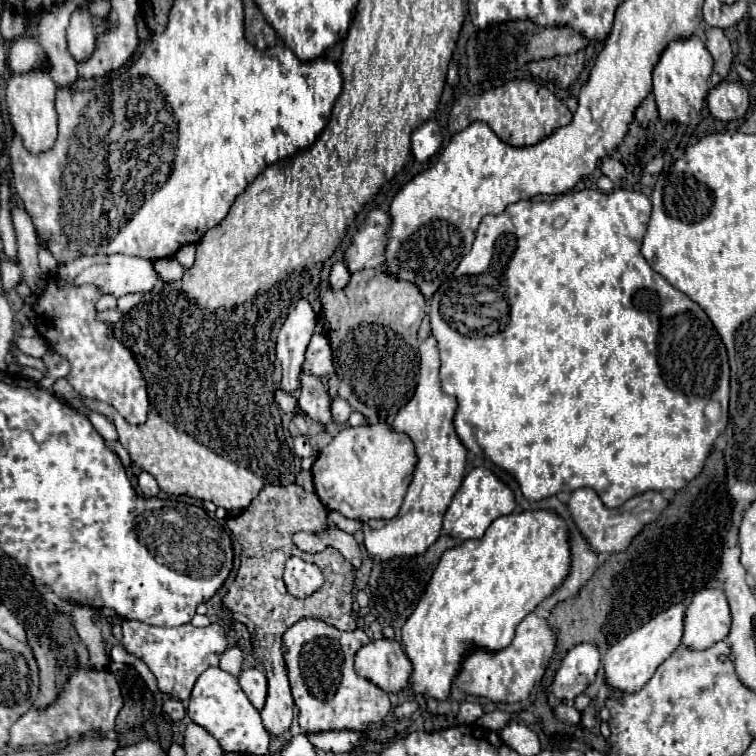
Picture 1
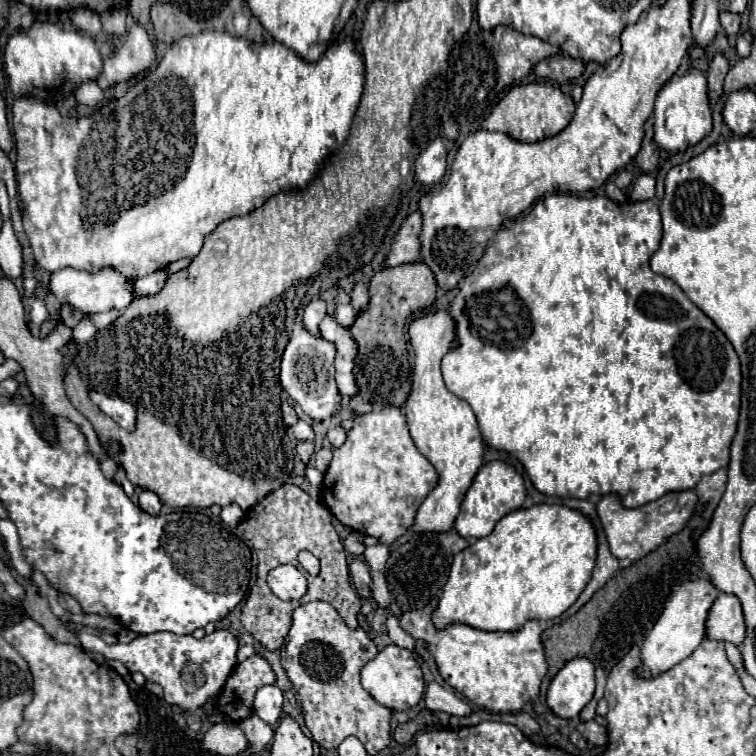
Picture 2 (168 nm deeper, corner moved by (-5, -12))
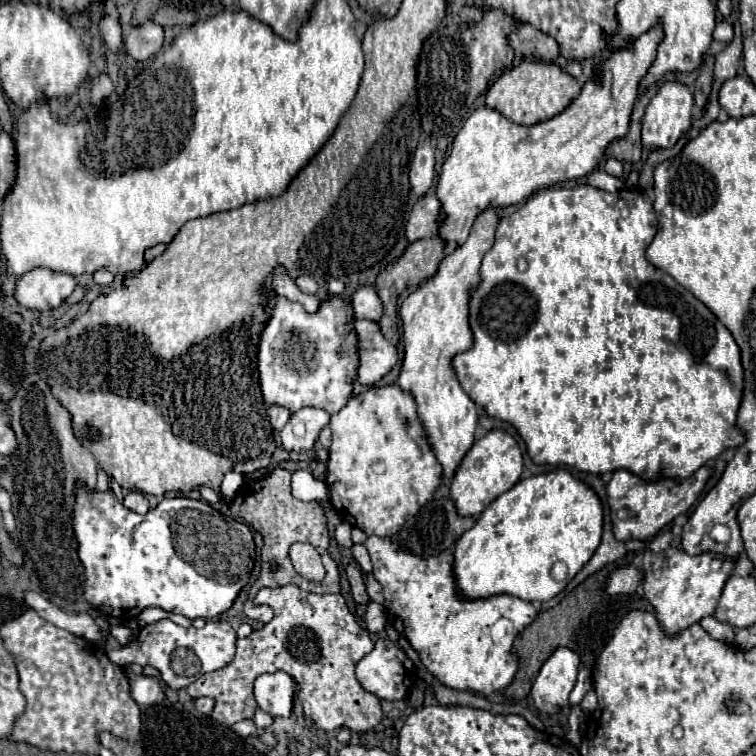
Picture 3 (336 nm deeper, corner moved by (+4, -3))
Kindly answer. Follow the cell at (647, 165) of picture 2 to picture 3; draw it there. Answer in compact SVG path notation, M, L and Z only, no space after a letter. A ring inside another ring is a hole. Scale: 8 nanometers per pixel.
M637 101L633 117L631 117L631 127L629 135L625 139L619 139L609 145L609 153L619 159L619 161L629 161L629 163L639 163L641 159L641 115L643 115L643 103Z

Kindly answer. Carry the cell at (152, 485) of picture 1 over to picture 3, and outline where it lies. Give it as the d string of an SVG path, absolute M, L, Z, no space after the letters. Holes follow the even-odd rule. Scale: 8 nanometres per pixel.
M129 491L125 495L123 503L125 503L127 509L131 509L135 513L147 513L147 509L149 509L149 501L147 501L147 497L141 491Z

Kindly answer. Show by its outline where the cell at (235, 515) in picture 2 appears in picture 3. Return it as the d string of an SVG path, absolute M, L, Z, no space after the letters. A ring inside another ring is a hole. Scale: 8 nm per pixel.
M235 471L227 473L221 483L221 501L229 503L235 497L235 493L241 489L241 485L243 485L243 477L239 473L235 473Z

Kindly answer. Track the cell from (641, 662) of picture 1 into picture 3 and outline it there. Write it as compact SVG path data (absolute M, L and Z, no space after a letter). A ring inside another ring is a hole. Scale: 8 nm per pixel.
M675 547L667 549L665 553L653 553L647 549L643 553L641 571L643 571L641 581L645 597L655 607L655 617L663 627L663 633L677 635L679 631L699 623L703 617L713 615L723 585L727 577L733 573L733 563L715 553L703 553L691 557Z

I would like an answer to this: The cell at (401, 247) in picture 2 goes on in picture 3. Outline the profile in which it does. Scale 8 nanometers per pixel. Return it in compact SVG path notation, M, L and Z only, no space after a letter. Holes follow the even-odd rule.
M429 189L411 209L409 221L405 225L407 241L413 243L425 237L435 237L439 215L441 215L441 205L435 197L435 189Z

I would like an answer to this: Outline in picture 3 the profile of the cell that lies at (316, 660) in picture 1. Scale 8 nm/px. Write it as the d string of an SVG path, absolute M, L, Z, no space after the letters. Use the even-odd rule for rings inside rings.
M287 585L279 589L261 589L253 603L269 605L275 611L275 617L263 629L253 631L245 639L237 639L237 653L227 667L201 675L187 687L187 693L193 699L211 697L215 701L209 717L223 727L251 719L255 713L251 699L255 677L285 671L297 685L305 715L311 717L317 727L337 731L345 725L357 733L371 731L381 721L383 713L379 699L373 693L367 693L355 679L355 665L373 649L373 641L351 615L341 593L315 595L295 585Z

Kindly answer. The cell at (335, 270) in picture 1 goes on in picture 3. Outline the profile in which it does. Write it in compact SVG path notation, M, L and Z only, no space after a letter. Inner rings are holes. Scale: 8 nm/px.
M363 285L353 291L351 305L353 305L353 315L357 319L377 321L381 317L381 299L377 297L375 289L369 285Z

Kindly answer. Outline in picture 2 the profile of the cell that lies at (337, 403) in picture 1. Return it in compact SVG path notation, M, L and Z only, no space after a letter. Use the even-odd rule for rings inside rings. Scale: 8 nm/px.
M336 426L336 428L332 428L332 432L328 432L326 438L330 440L332 448L340 448L344 444L344 440L346 440L346 430L340 428L340 426Z

